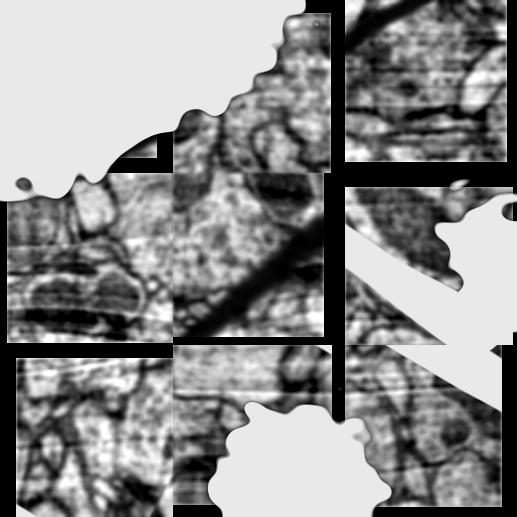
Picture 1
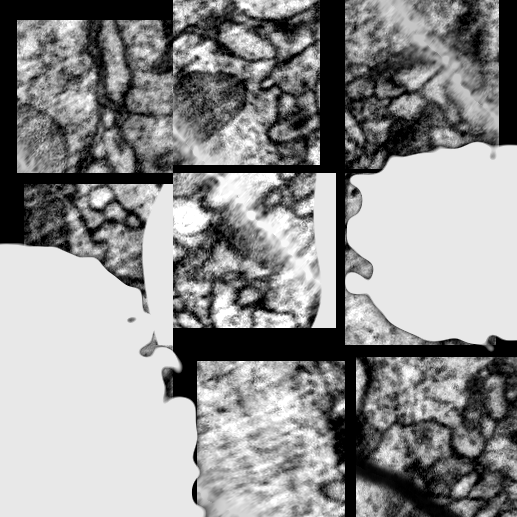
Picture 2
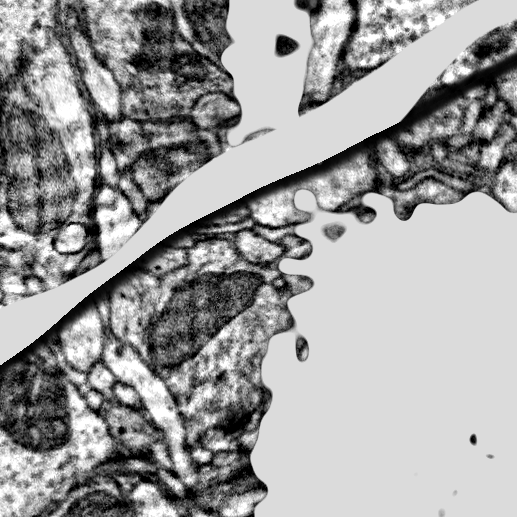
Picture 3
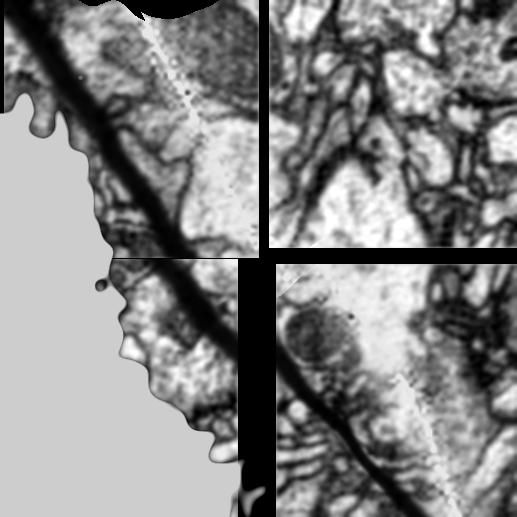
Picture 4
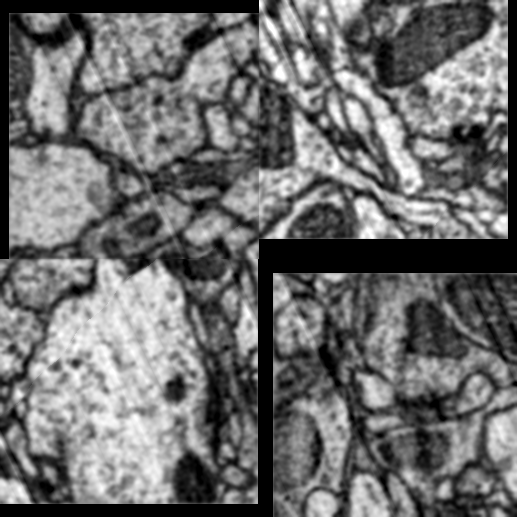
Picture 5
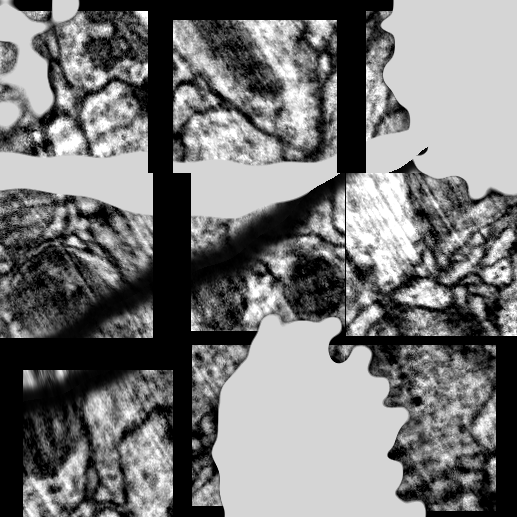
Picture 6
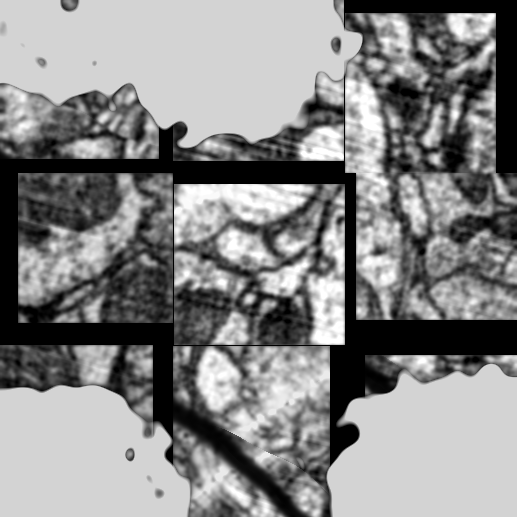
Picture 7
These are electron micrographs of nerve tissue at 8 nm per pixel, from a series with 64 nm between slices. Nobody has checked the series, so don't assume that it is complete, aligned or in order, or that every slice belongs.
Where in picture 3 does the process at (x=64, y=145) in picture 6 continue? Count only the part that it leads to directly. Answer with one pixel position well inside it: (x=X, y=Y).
(x=117, y=228)

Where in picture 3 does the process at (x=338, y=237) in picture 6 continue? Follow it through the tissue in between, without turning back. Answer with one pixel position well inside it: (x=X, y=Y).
(x=258, y=251)

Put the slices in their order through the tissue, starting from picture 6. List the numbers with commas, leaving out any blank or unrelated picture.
6, 1, 4, 7, 2, 3, 5

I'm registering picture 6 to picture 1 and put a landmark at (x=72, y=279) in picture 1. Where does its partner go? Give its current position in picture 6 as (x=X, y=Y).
(x=62, y=273)

